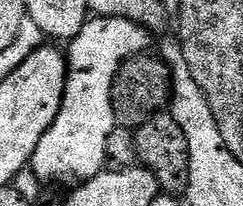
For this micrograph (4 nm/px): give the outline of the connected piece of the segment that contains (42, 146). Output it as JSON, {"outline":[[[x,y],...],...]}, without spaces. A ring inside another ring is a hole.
{"outline":[[[89,18],[67,44],[68,80],[54,125],[38,141],[30,170],[45,184],[93,179],[108,163],[106,141],[118,124],[112,104],[112,86],[125,59],[149,50],[150,32],[129,19]]]}

